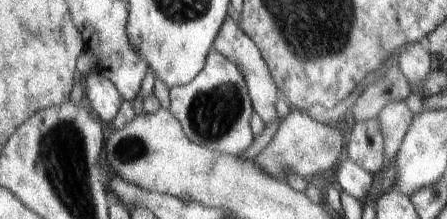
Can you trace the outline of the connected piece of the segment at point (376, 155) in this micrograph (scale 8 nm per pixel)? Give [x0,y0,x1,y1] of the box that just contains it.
[346,118,385,175]

